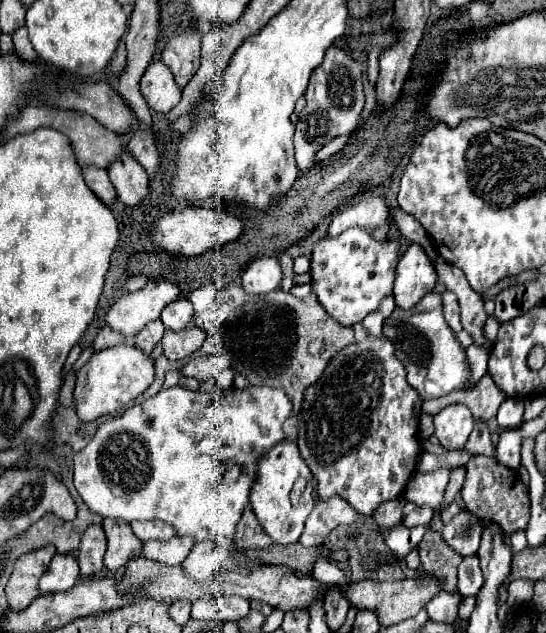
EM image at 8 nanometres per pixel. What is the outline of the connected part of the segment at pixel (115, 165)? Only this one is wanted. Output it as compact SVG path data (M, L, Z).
M125 148L117 160L107 166L107 174L121 202L135 206L147 196L147 172Z

